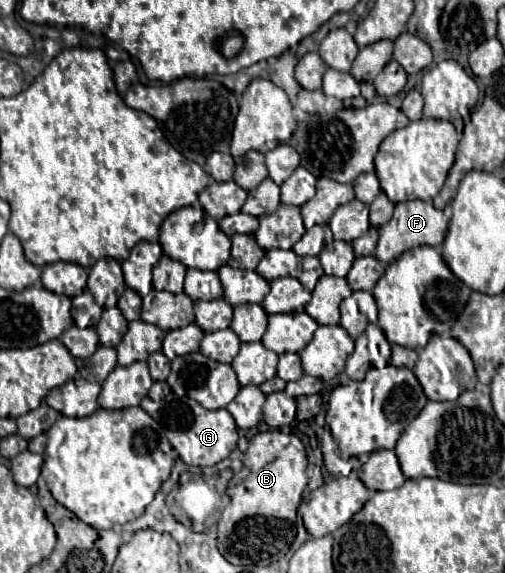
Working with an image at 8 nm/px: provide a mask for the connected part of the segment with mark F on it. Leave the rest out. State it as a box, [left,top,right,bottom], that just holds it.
[375,200,447,262]

